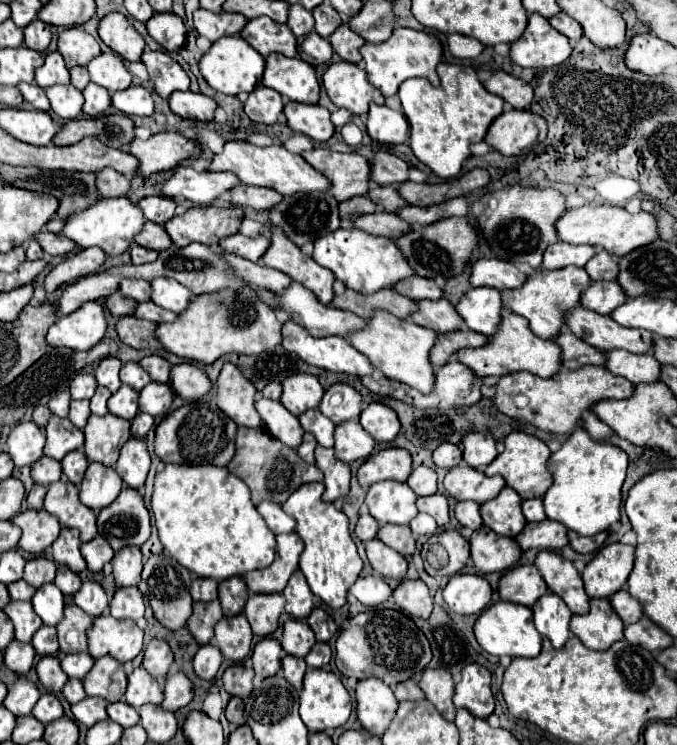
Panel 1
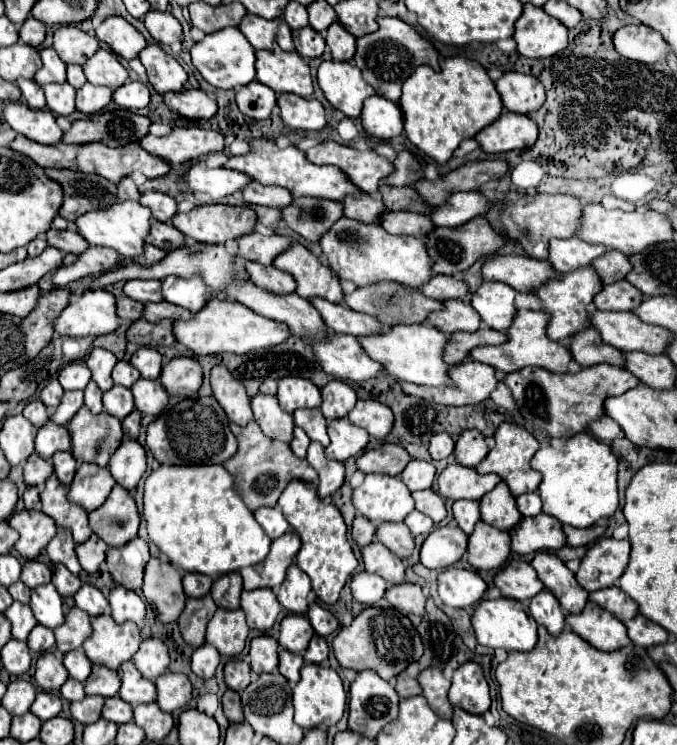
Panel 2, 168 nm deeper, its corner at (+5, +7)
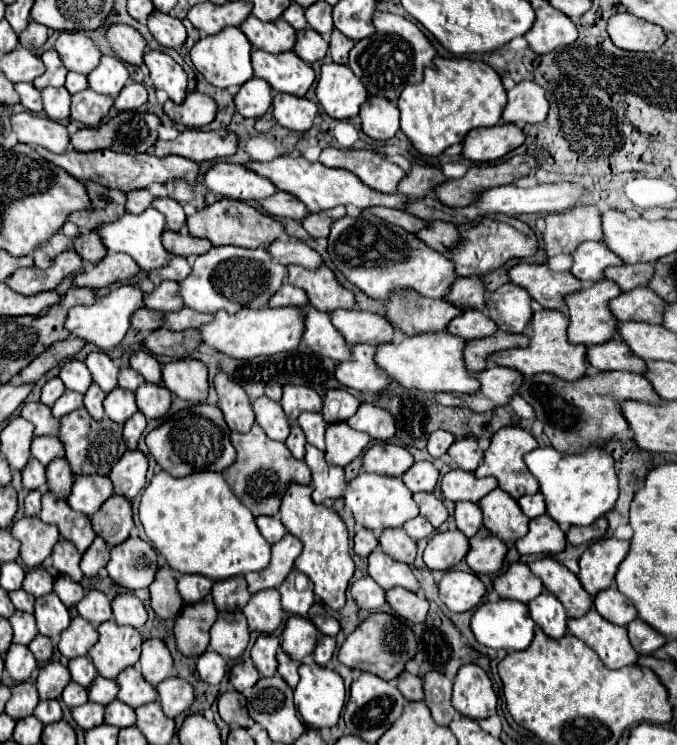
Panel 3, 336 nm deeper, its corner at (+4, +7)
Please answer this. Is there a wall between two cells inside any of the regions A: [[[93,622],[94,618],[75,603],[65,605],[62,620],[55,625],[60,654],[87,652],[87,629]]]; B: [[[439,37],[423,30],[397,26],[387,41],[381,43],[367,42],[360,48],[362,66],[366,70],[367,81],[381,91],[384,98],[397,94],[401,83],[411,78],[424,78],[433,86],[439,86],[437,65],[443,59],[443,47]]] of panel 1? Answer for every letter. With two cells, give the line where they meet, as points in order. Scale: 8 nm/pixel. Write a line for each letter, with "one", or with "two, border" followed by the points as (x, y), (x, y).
A: one
B: one

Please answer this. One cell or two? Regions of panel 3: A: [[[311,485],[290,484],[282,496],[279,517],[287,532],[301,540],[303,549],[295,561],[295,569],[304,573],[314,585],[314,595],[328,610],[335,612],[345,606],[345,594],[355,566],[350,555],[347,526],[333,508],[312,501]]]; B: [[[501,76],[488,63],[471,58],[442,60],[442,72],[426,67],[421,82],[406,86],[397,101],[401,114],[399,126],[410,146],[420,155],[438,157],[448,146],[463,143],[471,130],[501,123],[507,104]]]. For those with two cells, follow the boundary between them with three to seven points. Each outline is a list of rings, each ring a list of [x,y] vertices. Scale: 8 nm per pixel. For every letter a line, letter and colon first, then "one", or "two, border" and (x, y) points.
A: one
B: one

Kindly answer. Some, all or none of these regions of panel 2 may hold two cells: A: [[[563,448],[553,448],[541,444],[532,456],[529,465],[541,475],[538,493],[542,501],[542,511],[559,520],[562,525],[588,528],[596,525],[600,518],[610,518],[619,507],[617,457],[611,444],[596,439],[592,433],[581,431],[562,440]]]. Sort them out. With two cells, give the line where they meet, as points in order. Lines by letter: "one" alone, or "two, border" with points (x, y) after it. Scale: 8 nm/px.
A: one

